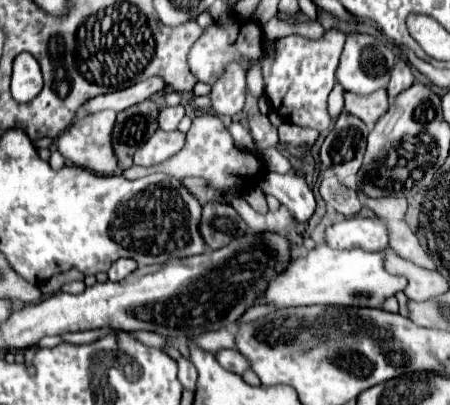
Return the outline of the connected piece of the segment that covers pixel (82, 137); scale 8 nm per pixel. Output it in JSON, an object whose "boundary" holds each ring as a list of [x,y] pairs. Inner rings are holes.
{"boundary":[[[99,111],[93,115],[85,115],[83,119],[77,119],[63,135],[59,135],[57,139],[57,149],[61,151],[61,155],[69,161],[73,161],[75,165],[81,165],[93,173],[99,175],[111,175],[117,171],[117,161],[115,161],[115,153],[111,149],[111,129],[115,123],[115,111]]]}

